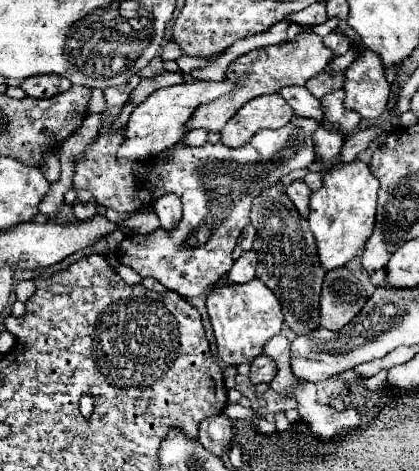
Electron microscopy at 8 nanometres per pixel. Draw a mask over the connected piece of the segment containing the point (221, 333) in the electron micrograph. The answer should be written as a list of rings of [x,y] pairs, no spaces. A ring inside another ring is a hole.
[[[252,278],[244,284],[230,284],[228,280],[224,284],[216,284],[206,298],[206,310],[214,328],[218,358],[228,366],[252,362],[258,354],[262,354],[266,340],[280,334],[284,322],[278,298],[260,278]]]

